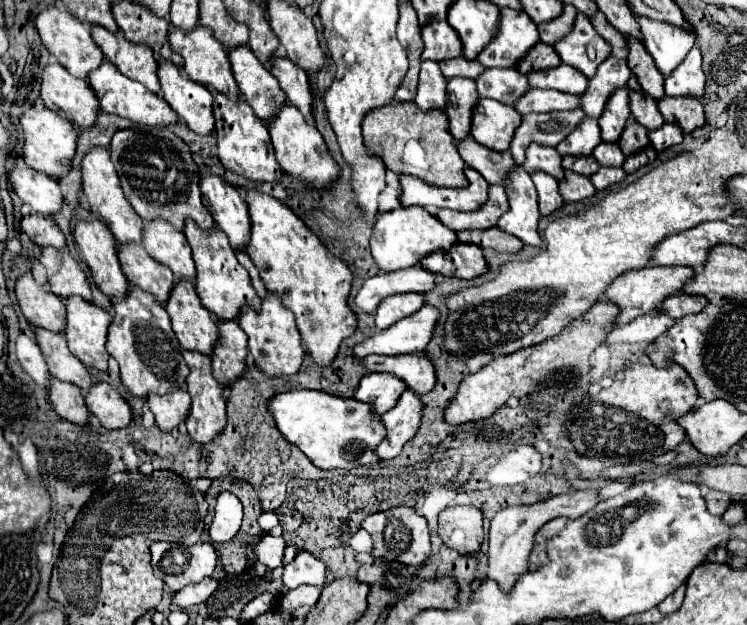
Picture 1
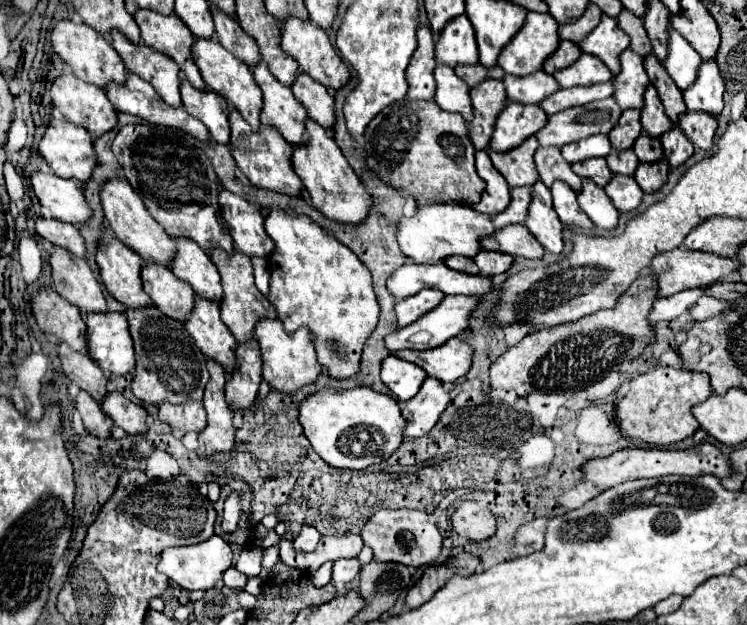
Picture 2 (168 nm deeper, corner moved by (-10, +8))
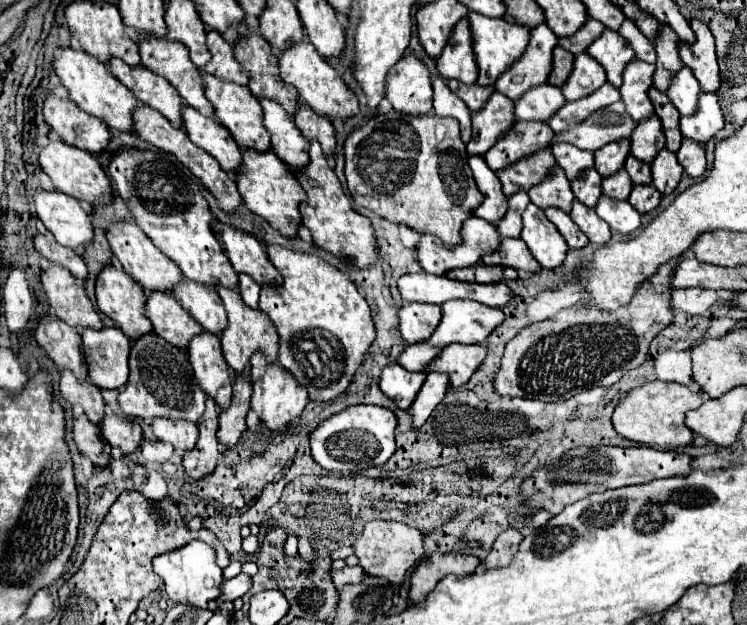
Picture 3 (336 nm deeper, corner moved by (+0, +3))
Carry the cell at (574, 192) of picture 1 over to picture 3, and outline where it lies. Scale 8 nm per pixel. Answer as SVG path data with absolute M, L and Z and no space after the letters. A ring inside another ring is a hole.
M574 200L570 218L576 222L576 226L588 236L588 240L592 244L606 244L610 240L610 226L598 218L598 214L592 208L586 208L584 204L578 204L578 200Z

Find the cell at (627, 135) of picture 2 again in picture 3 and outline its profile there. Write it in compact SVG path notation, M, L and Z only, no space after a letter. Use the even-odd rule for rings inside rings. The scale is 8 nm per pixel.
M618 140L614 144L608 144L608 146L600 148L598 152L594 152L594 156L596 156L594 168L598 170L598 174L602 178L608 178L622 168L628 152L630 152L630 140Z

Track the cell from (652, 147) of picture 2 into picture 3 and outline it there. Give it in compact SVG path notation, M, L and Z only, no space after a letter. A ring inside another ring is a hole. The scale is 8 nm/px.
M634 156L626 158L626 172L630 174L630 180L634 186L648 186L652 184L652 170L646 162L638 162L634 160Z

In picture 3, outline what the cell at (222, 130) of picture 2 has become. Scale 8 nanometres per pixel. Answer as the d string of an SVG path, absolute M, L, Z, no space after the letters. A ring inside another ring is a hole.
M190 106L182 108L184 114L184 130L188 138L210 156L214 156L224 172L236 174L242 164L240 146L230 136L228 128L218 124L214 118L206 118Z

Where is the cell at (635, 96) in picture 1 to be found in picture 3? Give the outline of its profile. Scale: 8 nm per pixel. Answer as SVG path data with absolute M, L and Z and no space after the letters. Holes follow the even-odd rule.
M658 116L638 122L638 128L634 130L634 136L632 136L630 154L640 162L652 164L662 148L664 148L664 132Z

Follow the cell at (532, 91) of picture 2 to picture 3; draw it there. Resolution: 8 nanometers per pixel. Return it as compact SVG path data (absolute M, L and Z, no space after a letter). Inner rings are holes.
M550 84L530 88L520 100L516 100L516 118L518 120L538 120L546 122L566 104L566 98L560 88Z

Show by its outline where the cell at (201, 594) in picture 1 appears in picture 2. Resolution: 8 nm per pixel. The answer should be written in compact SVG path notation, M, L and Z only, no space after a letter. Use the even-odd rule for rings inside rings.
M230 567L228 571L224 571L224 585L232 587L232 589L242 589L246 585L248 577L236 571L234 567Z

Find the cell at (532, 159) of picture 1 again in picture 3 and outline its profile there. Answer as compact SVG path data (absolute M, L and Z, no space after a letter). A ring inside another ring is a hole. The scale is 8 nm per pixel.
M556 168L542 184L534 186L528 192L528 196L530 196L532 204L536 204L542 210L560 208L566 214L570 214L570 210L572 210L574 194L570 192L570 182L566 180L566 176L562 176L560 168Z

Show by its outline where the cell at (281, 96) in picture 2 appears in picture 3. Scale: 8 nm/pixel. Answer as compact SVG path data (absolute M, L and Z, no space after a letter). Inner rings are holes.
M260 100L264 108L264 126L272 134L272 150L274 154L290 166L292 172L302 172L308 164L308 140L300 134L294 120L286 116L280 104L272 100Z

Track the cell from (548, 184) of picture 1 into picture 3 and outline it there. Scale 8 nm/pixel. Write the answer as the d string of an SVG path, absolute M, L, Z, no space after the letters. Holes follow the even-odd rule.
M548 208L546 216L558 228L558 232L564 236L568 248L584 248L588 244L586 236L582 236L582 232L578 230L578 226L572 222L572 218L566 212L562 212L558 208Z

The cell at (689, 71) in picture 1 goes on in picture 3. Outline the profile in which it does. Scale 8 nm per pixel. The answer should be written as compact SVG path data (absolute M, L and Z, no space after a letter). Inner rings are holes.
M700 94L698 112L694 116L682 116L680 130L684 138L690 138L698 144L706 144L724 128L724 112L718 104L716 94Z

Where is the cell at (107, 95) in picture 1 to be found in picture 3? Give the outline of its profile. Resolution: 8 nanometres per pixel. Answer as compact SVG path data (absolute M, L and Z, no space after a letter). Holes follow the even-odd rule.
M140 104L140 106L134 110L134 128L136 128L136 134L138 134L142 140L150 142L152 146L156 146L156 148L160 148L160 150L164 150L164 152L168 152L168 154L174 154L182 166L186 166L198 180L202 180L202 184L214 194L214 198L218 200L218 204L220 204L220 208L222 208L224 212L234 214L234 212L238 210L238 206L242 204L242 196L240 196L240 192L238 192L238 188L236 188L234 178L232 178L230 174L226 174L226 172L220 168L220 164L218 164L210 154L202 152L202 148L198 148L196 144L192 144L184 130L174 128L160 112L154 112L152 108L146 108L144 104Z

